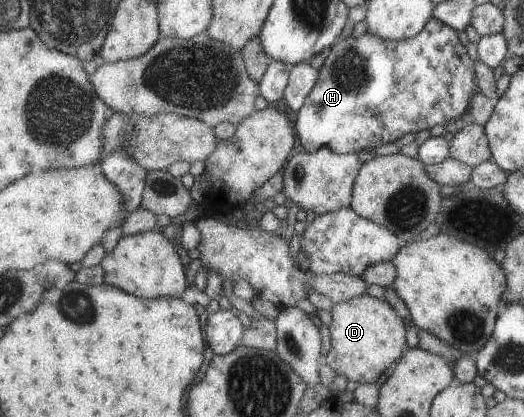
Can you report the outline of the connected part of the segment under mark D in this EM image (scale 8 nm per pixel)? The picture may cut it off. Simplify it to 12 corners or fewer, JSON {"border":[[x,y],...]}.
{"border":[[366,293],[330,311],[322,361],[360,384],[395,365],[405,325]]}

